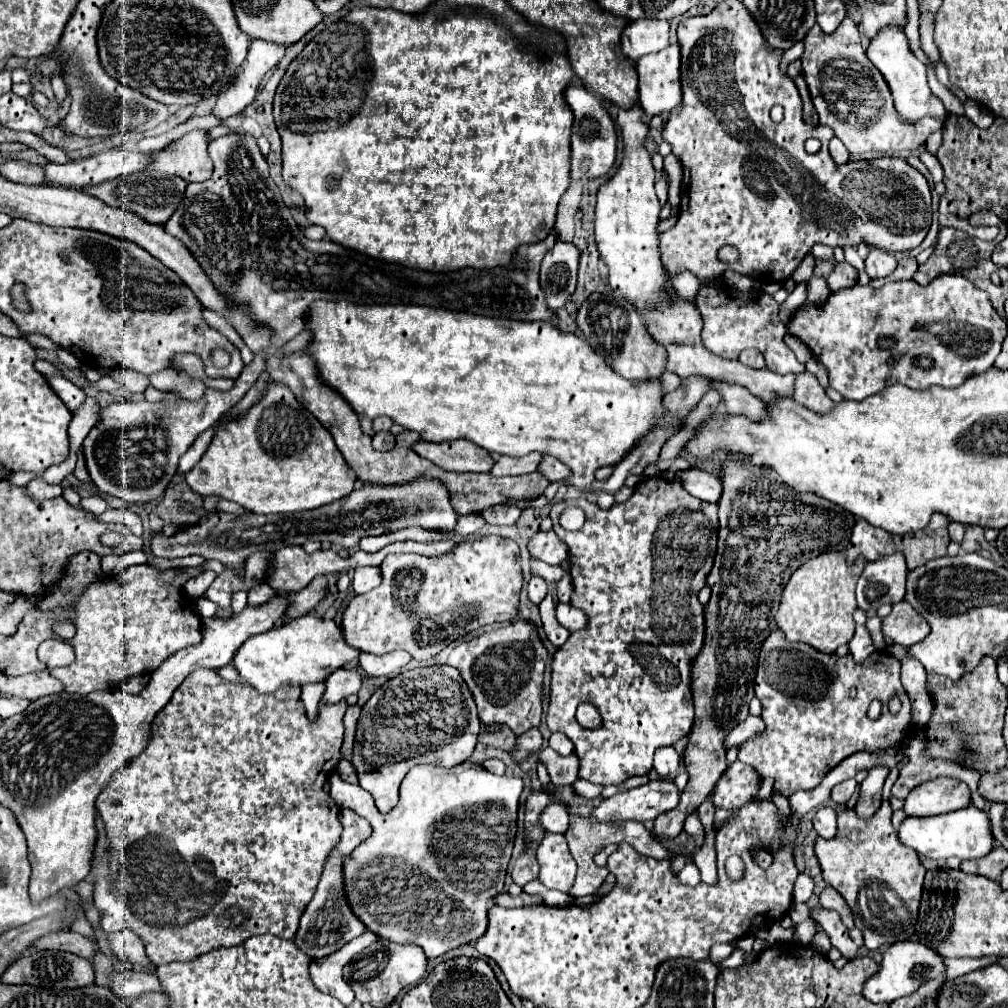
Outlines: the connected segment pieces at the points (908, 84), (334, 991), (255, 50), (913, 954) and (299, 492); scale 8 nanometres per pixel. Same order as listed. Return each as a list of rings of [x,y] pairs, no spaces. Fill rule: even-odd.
[[[888,25],[888,29],[880,29],[880,33],[876,37],[870,39],[868,49],[866,49],[868,59],[876,65],[876,69],[880,69],[880,73],[884,75],[884,79],[888,81],[888,87],[892,91],[894,97],[894,105],[896,111],[902,119],[906,121],[916,121],[920,117],[934,117],[940,121],[946,121],[948,111],[944,109],[944,105],[932,95],[930,87],[928,87],[928,79],[926,79],[926,65],[914,57],[914,53],[908,47],[908,39],[904,35],[904,29],[900,29],[900,25]]]
[[[368,931],[364,933],[360,939],[352,939],[348,945],[344,945],[344,949],[324,957],[324,961],[312,961],[310,965],[310,977],[312,983],[322,991],[328,993],[332,997],[336,997],[340,1003],[350,1005],[354,1001],[354,993],[352,989],[344,983],[342,979],[342,967],[362,949],[366,949],[368,945],[376,943],[380,937],[376,937],[376,933]]]
[[[252,41],[248,49],[248,57],[240,67],[240,73],[232,79],[230,85],[218,93],[218,103],[214,107],[216,117],[230,117],[240,113],[248,103],[252,103],[254,93],[264,79],[264,75],[274,69],[284,57],[284,45],[268,43],[268,41]]]
[[[900,941],[890,945],[880,961],[880,969],[864,981],[864,999],[872,1003],[892,1003],[894,999],[900,999],[904,995],[914,993],[924,981],[938,977],[946,967],[942,965],[942,957],[936,955],[930,947],[918,943],[918,941]]]
[[[266,381],[262,389],[262,399],[252,405],[242,415],[224,421],[216,427],[214,437],[194,469],[186,475],[186,483],[202,499],[222,497],[236,501],[250,513],[270,515],[270,513],[298,513],[310,511],[332,501],[344,499],[352,493],[356,475],[346,465],[342,453],[338,451],[332,435],[322,427],[322,423],[308,413],[294,397],[294,393],[280,381]]]

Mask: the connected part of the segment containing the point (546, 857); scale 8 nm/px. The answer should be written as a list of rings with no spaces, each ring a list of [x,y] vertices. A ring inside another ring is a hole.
[[[546,831],[536,849],[536,857],[540,865],[540,883],[546,889],[556,889],[570,895],[572,881],[576,877],[576,861],[568,851],[566,837]]]

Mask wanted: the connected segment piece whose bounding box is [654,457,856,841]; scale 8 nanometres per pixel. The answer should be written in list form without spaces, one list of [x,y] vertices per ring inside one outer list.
[[[724,457],[722,461],[722,497],[718,501],[718,549],[714,557],[714,567],[706,577],[708,587],[712,589],[712,597],[704,611],[706,621],[706,635],[704,635],[704,647],[700,653],[692,659],[692,703],[694,703],[694,725],[688,735],[688,745],[684,749],[684,765],[688,771],[688,785],[680,793],[680,803],[676,809],[662,813],[654,821],[654,837],[660,841],[674,839],[680,835],[684,821],[690,813],[694,813],[700,807],[700,801],[708,797],[716,785],[716,781],[722,777],[722,773],[728,767],[726,759],[726,747],[724,737],[730,729],[734,729],[736,723],[740,723],[744,717],[748,717],[748,703],[754,697],[754,675],[756,675],[756,663],[758,653],[764,643],[764,639],[776,629],[776,609],[782,595],[784,585],[788,583],[792,569],[800,567],[810,557],[816,557],[822,551],[844,551],[848,545],[848,537],[852,533],[852,525],[856,523],[856,517],[842,509],[836,503],[828,503],[824,497],[816,497],[814,493],[798,493],[788,489],[780,477],[776,477],[774,469],[752,467],[752,465],[740,465],[740,461],[732,461],[732,457]]]

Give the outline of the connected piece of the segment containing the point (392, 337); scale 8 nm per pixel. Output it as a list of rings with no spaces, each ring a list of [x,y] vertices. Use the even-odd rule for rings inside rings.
[[[314,301],[312,309],[306,313],[306,329],[312,331],[312,341],[306,347],[306,353],[314,359],[318,367],[318,377],[324,385],[334,389],[362,419],[376,419],[376,417],[390,417],[396,425],[402,425],[408,431],[416,431],[422,441],[430,443],[444,443],[452,439],[468,439],[490,453],[522,457],[530,451],[544,451],[572,469],[568,479],[550,483],[539,497],[523,510],[540,510],[553,501],[554,495],[562,485],[578,485],[588,487],[594,481],[594,471],[598,467],[618,463],[636,443],[646,435],[652,427],[654,417],[664,411],[662,397],[660,397],[660,383],[658,381],[626,381],[624,377],[616,375],[610,367],[604,365],[604,359],[590,349],[574,333],[562,333],[558,327],[544,323],[544,321],[508,321],[508,319],[492,319],[474,313],[456,313],[448,309],[432,309],[426,305],[356,305],[348,301]]]

